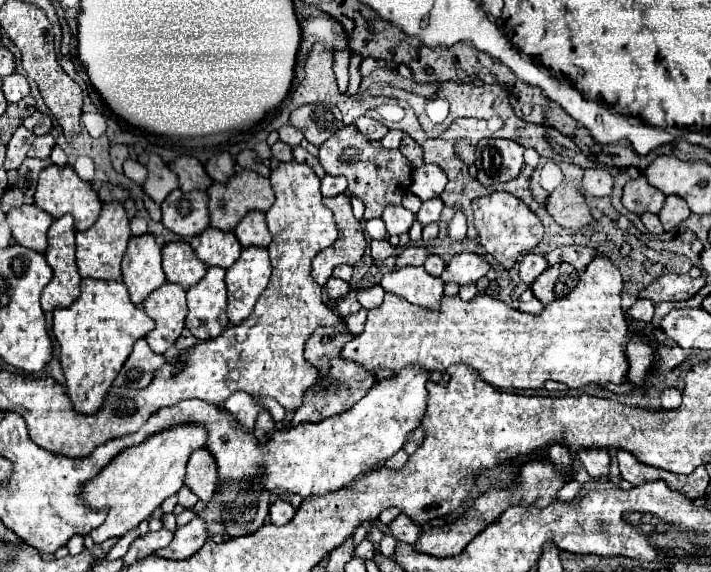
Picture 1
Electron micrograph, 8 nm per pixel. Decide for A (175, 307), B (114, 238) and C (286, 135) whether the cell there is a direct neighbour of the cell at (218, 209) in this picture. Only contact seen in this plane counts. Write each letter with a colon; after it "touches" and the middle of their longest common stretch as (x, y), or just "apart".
A: apart
B: apart
C: apart

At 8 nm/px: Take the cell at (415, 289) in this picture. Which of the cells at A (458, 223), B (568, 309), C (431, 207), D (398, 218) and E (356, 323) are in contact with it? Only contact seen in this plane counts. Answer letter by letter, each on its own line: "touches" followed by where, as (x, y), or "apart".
A: apart
B: touches (416, 304)
C: apart
D: apart
E: apart

